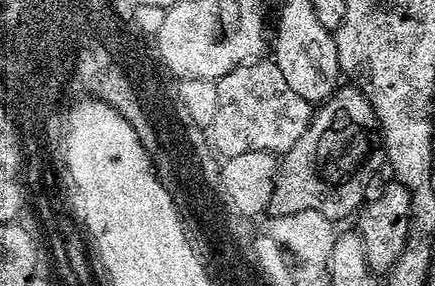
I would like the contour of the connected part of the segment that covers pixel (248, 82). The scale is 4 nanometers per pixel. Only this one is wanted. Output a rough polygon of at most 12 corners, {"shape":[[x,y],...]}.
{"shape":[[275,61],[216,80],[222,157],[284,153],[313,119]]}

